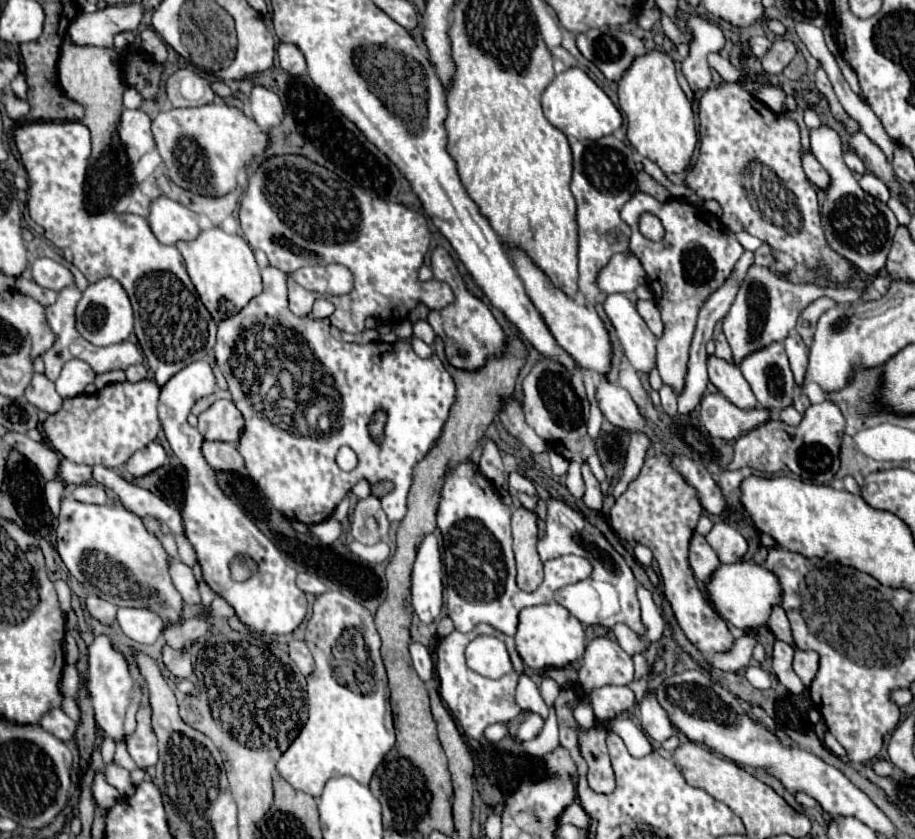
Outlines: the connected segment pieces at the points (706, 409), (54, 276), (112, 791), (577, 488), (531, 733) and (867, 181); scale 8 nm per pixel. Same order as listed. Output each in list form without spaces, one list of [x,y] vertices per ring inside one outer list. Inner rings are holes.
[[[710,392],[702,396],[700,402],[700,420],[706,430],[722,440],[734,440],[752,428],[764,424],[770,418],[770,410],[756,406],[750,410],[742,410],[734,406],[720,392]]]
[[[36,258],[30,264],[30,272],[32,272],[32,278],[38,286],[54,290],[54,292],[60,292],[62,288],[74,284],[70,270],[64,264],[50,260],[50,258]]]
[[[96,774],[94,776],[94,784],[92,784],[92,794],[94,794],[94,800],[96,800],[96,806],[98,808],[104,808],[104,810],[108,810],[108,808],[112,808],[116,802],[118,802],[118,798],[120,798],[120,794],[118,794],[118,790],[114,788],[114,786],[110,786],[108,782],[106,782],[106,778],[104,778],[104,774]]]
[[[570,462],[570,494],[574,498],[582,498],[584,494],[584,482],[580,476],[580,464]]]
[[[530,714],[530,716],[524,720],[524,724],[518,728],[516,740],[526,742],[526,740],[536,738],[536,736],[540,734],[540,730],[542,730],[542,724],[544,724],[544,718],[542,718],[540,714]]]
[[[866,172],[866,174],[860,178],[860,186],[862,186],[864,192],[872,194],[874,198],[878,198],[878,200],[882,200],[882,202],[888,202],[888,198],[890,198],[888,186],[886,186],[878,176],[874,176],[874,174],[870,174],[870,172]]]

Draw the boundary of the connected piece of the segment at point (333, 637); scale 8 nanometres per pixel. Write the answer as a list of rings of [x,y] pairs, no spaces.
[[[324,592],[312,606],[304,642],[314,656],[314,670],[306,676],[308,720],[276,768],[296,790],[318,798],[330,778],[352,776],[368,784],[396,737],[392,710],[386,710],[388,684],[372,614],[340,592]]]

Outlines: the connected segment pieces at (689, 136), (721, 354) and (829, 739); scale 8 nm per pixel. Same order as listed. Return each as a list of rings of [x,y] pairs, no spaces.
[[[648,52],[632,62],[618,82],[620,109],[628,123],[627,138],[638,154],[656,162],[664,174],[680,174],[688,168],[698,136],[692,104],[682,92],[674,62],[664,52]]]
[[[722,332],[716,336],[716,356],[718,356],[718,358],[724,358],[724,360],[728,360],[728,362],[732,362],[730,344],[726,342],[726,336],[724,336]]]
[[[828,730],[824,732],[824,746],[826,746],[828,750],[832,750],[832,752],[834,752],[836,756],[840,756],[840,758],[844,758],[844,756],[846,756],[846,750],[838,744],[838,740],[836,740]]]

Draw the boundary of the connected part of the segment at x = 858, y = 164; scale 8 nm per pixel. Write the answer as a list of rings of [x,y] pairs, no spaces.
[[[846,150],[846,152],[844,152],[844,160],[846,160],[846,164],[848,164],[848,168],[850,168],[852,172],[858,172],[858,174],[864,174],[864,172],[866,172],[862,160],[860,160],[856,154],[852,154],[852,152]]]

